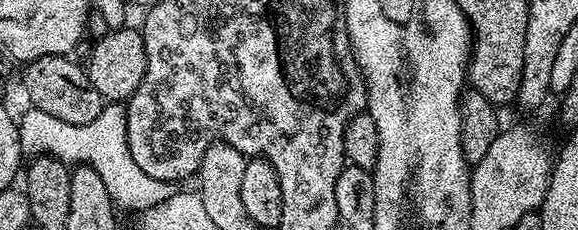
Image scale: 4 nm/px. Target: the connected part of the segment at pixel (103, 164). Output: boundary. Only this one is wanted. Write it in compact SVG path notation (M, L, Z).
M108 102L101 113L89 121L89 125L69 125L69 121L61 121L61 117L53 117L50 113L41 113L41 109L33 106L28 106L26 110L17 119L19 144L24 156L52 155L68 165L86 165L97 169L116 208L125 207L134 213L142 213L153 205L161 205L161 201L169 201L169 197L181 190L179 183L149 177L149 173L145 173L137 161L133 161L127 136L127 109L122 102Z

